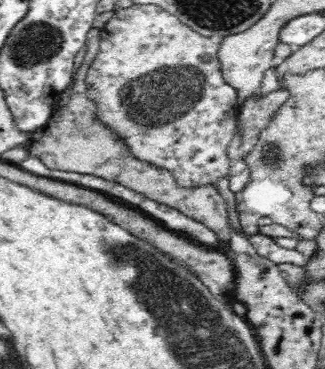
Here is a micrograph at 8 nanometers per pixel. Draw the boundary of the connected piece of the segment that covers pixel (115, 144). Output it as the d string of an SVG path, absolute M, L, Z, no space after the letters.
M91 28L86 35L86 54L84 57L83 65L77 70L76 82L72 87L72 94L66 103L66 108L55 111L50 117L50 120L39 131L34 132L32 138L29 141L30 155L39 157L49 169L59 169L59 171L75 171L75 173L84 173L85 175L92 175L107 179L107 181L117 181L121 185L124 185L128 189L135 191L136 193L147 195L153 201L159 201L163 205L167 205L171 208L177 209L183 213L186 217L201 223L204 227L211 229L214 233L217 233L217 237L221 239L221 243L225 245L229 241L229 237L232 233L228 222L228 212L226 211L226 204L224 198L219 194L219 191L215 186L206 185L199 186L197 189L184 189L181 186L175 184L175 178L169 170L159 168L159 166L150 164L149 162L137 159L127 146L121 141L121 138L117 138L117 134L111 130L111 128L105 128L103 124L99 124L93 115L95 115L95 104L87 98L87 86L85 86L85 75L89 65L93 63L93 59L99 51L100 45L100 31L97 28Z

